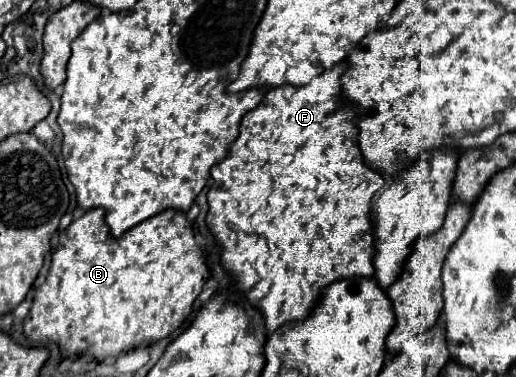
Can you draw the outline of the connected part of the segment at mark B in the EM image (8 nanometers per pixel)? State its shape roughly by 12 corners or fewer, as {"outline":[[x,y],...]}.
{"outline":[[185,211],[59,233],[25,319],[63,357],[171,335],[209,269]]}

